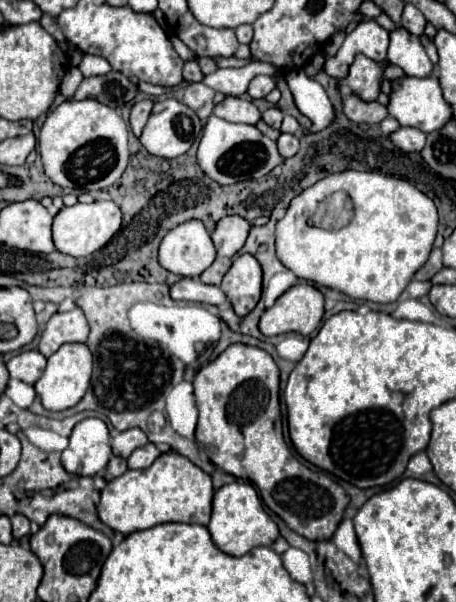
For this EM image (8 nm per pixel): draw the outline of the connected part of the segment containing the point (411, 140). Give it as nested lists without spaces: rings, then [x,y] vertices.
[[[401,126],[393,134],[389,134],[389,140],[403,152],[419,152],[425,146],[425,134],[419,132],[419,128]]]

